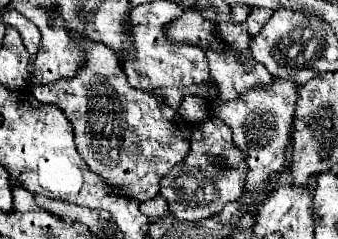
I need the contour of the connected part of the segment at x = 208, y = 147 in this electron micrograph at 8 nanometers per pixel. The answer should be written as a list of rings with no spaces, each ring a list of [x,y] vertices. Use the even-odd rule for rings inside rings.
[[[209,117],[197,123],[191,131],[191,151],[187,159],[161,179],[161,195],[167,197],[171,215],[183,221],[201,221],[217,215],[227,203],[237,201],[243,193],[243,175],[247,171],[247,165],[241,159],[243,155],[231,147],[231,129],[221,119]],[[217,161],[225,163],[227,171],[217,169]]]

